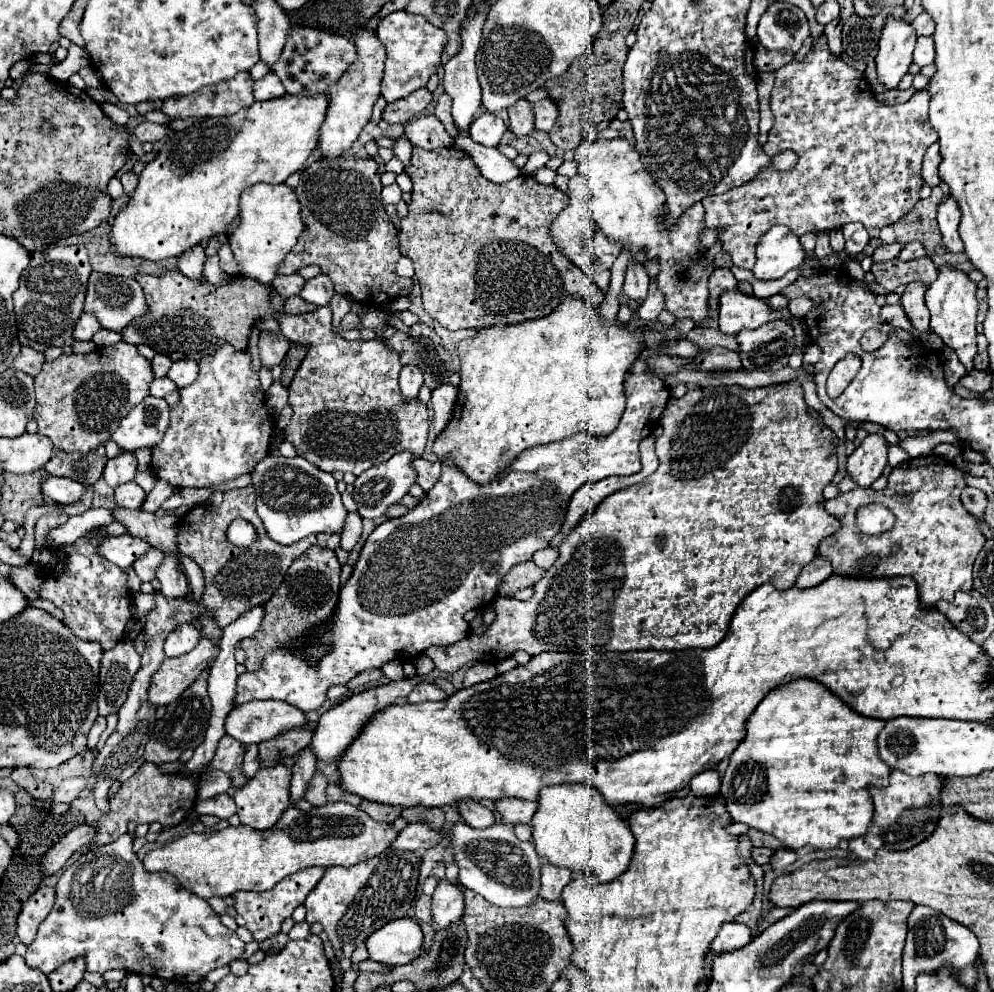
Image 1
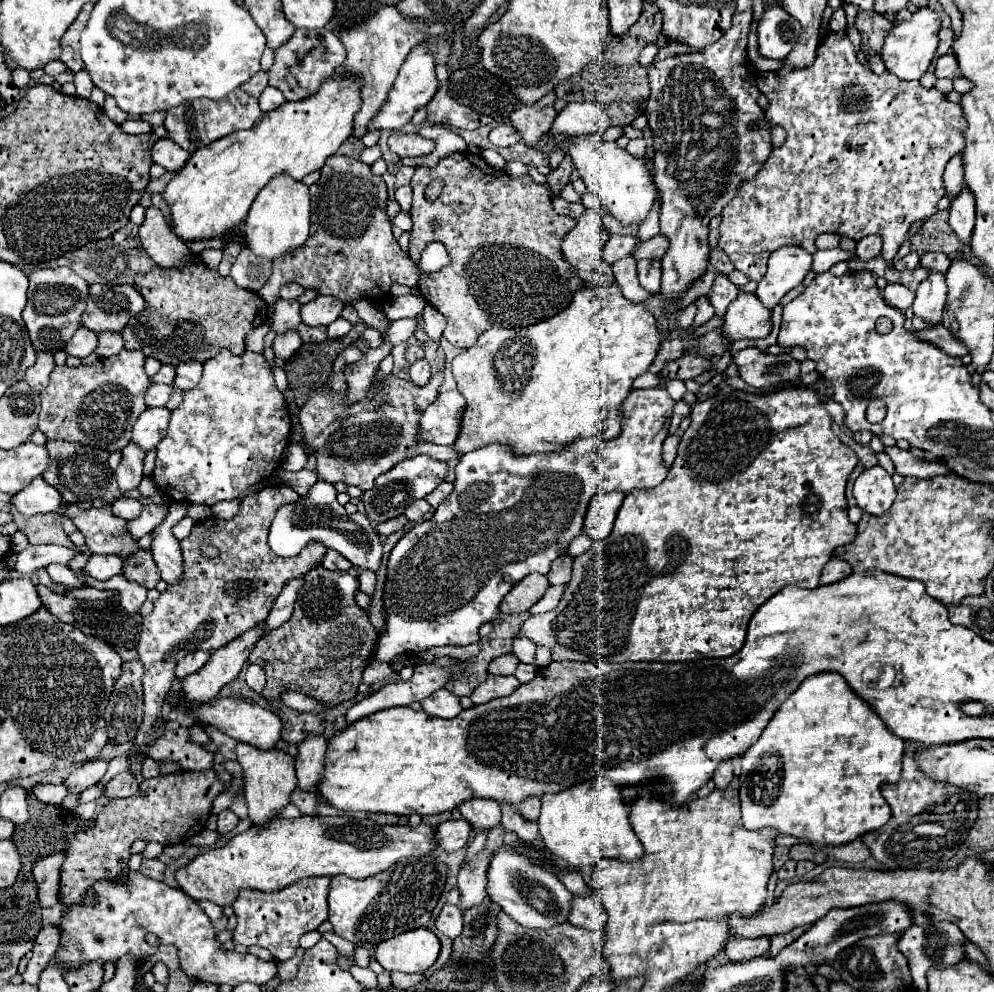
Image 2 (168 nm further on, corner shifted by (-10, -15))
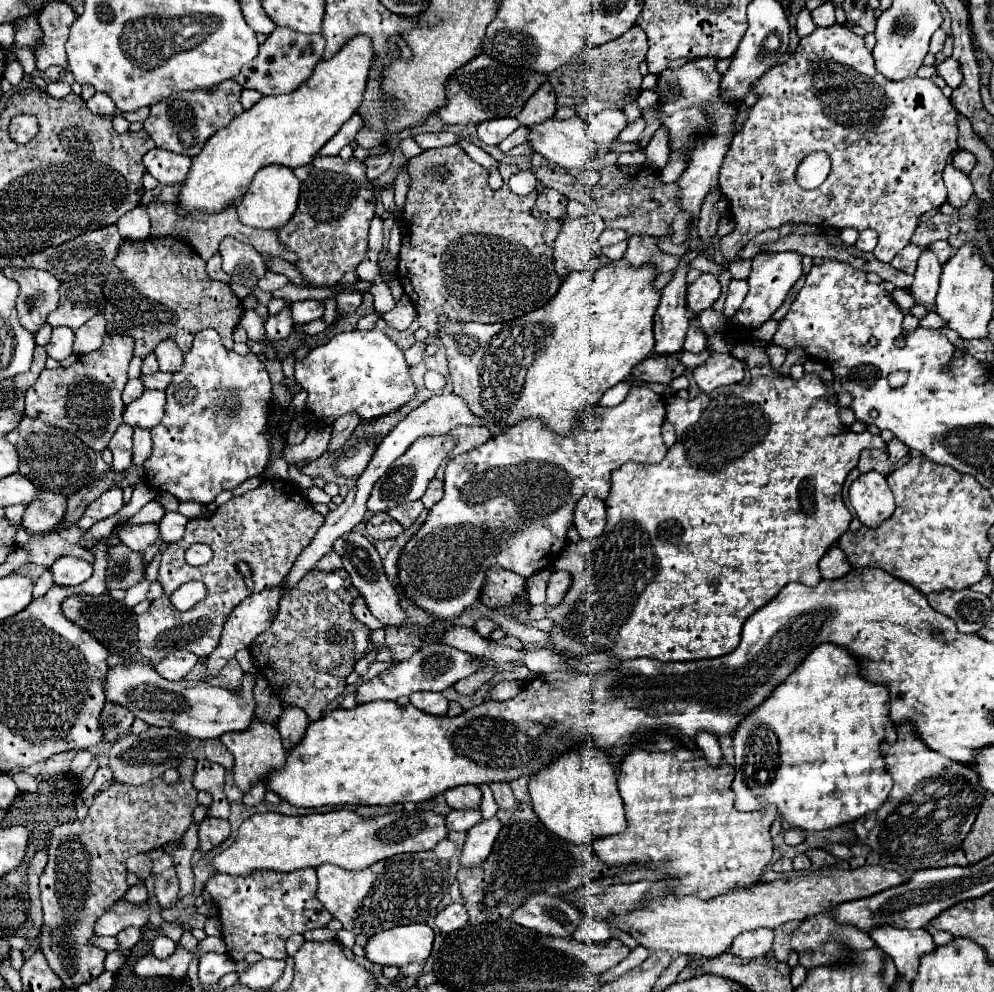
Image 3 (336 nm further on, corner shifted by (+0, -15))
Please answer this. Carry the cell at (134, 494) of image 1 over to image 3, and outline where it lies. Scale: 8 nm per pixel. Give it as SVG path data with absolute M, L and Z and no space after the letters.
M112 488L112 490L104 492L96 502L92 502L86 508L84 516L78 520L78 528L88 530L96 522L100 522L100 520L116 514L122 506L124 506L124 502L122 502L122 490L120 488Z

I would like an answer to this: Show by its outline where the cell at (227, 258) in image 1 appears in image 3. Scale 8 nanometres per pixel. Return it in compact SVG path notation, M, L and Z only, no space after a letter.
M224 238L220 242L220 256L224 272L230 274L232 284L244 284L252 288L266 272L262 256L252 246L242 244L234 238Z

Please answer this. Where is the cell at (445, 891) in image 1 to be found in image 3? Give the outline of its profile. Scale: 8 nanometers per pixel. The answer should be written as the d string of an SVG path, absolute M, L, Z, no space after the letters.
M498 816L480 820L476 826L472 826L466 832L466 844L460 858L462 866L478 866L482 858L488 858L500 828L502 828L502 822L498 820Z

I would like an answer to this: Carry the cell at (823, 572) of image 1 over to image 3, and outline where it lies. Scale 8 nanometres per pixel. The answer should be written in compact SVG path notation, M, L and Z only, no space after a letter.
M834 544L834 546L824 554L824 558L820 560L820 572L822 572L822 578L824 578L824 580L842 578L842 576L846 576L850 570L852 570L852 566L848 564L848 560L844 562L844 552L842 552L836 544Z

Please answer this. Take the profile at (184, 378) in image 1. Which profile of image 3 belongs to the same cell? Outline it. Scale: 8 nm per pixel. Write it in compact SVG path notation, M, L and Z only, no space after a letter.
M168 338L168 340L162 340L156 350L154 350L156 358L158 358L158 366L162 372L176 372L180 366L182 366L182 358L184 354L180 352L176 340Z

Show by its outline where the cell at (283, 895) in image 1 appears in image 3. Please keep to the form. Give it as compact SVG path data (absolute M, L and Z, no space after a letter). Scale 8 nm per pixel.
M302 868L296 872L254 872L252 876L228 876L216 872L208 878L204 888L216 902L218 918L222 924L222 938L232 960L244 960L248 952L258 952L264 958L286 958L284 944L292 934L304 934L312 928L324 928L332 920L330 912L316 900L318 880L314 868Z

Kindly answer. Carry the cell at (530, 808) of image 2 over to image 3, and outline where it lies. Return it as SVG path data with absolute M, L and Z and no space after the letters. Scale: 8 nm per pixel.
M520 776L516 780L510 782L512 792L516 796L518 802L530 802L530 794L528 794L528 776Z

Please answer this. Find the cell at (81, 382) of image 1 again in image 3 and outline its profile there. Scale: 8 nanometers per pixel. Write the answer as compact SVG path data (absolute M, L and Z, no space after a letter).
M104 336L98 350L78 356L68 368L44 370L36 384L26 392L26 414L40 418L48 426L64 428L76 434L92 450L108 448L116 428L122 424L122 390L128 382L128 364L134 356L134 340L130 336Z

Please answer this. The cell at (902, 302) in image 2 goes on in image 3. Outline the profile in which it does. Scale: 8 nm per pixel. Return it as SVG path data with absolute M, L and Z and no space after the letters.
M894 290L892 292L892 300L904 310L904 312L908 312L916 302L912 300L912 296L910 296L910 292L908 290Z

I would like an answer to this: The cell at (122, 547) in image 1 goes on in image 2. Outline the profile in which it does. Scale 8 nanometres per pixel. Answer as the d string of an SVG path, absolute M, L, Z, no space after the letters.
M94 554L84 566L84 572L98 580L108 580L116 574L122 574L122 566L124 566L124 558L120 556L96 556Z

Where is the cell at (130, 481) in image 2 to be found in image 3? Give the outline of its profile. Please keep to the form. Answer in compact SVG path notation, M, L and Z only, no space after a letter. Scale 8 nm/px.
M120 424L120 428L116 428L110 440L108 448L114 454L112 470L116 472L124 472L132 464L132 432L134 428L130 424Z

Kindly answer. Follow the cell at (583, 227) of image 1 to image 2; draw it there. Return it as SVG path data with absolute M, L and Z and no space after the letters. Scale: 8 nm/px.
M586 208L576 220L576 226L562 238L562 254L566 262L578 272L588 286L614 284L612 268L602 258L602 248L610 234L602 216L596 210Z

